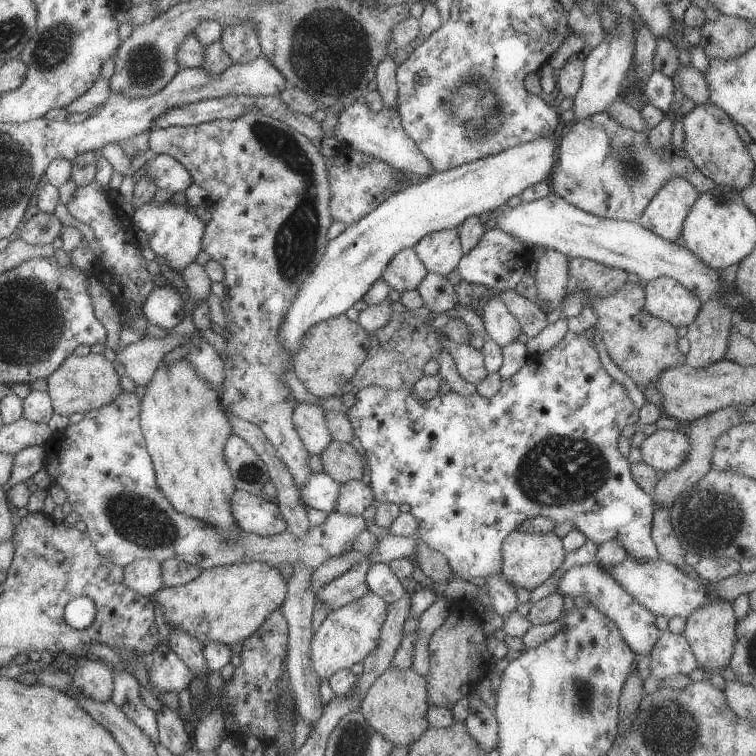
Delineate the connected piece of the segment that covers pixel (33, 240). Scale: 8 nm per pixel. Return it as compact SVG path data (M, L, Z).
M40 212L31 216L25 224L17 229L17 237L29 245L50 245L55 237L59 235L62 227L61 222L53 213Z

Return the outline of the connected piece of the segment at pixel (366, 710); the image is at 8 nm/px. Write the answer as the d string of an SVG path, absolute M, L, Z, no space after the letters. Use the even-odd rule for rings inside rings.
M390 667L367 688L365 696L361 698L358 712L361 712L367 725L381 738L385 738L385 742L389 742L391 746L410 746L429 728L427 708L428 693L425 679L411 667L405 670Z

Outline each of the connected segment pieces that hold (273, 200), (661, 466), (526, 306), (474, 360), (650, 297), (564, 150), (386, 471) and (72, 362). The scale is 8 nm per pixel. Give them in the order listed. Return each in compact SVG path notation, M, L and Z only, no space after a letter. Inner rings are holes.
M249 112L249 114L243 114L234 120L218 119L212 122L205 122L197 125L188 125L187 127L168 127L165 129L151 129L149 133L149 148L148 154L165 154L170 158L173 158L176 162L179 162L185 168L185 171L189 174L191 181L204 190L207 190L207 194L213 194L209 198L209 202L206 207L209 210L211 220L204 225L204 234L201 240L201 248L199 250L205 251L209 255L210 260L221 264L221 268L224 271L224 278L222 285L224 287L227 297L220 302L222 307L222 315L227 320L227 326L225 326L225 350L219 354L221 362L223 362L223 384L221 384L221 390L219 390L218 400L222 409L227 410L227 414L231 412L233 416L241 418L241 420L247 420L251 424L255 424L261 433L269 440L269 444L273 446L277 458L285 464L285 468L289 470L291 478L293 478L293 484L297 488L297 494L301 492L301 486L305 484L305 480L311 476L311 470L307 466L307 450L301 443L292 422L292 411L294 398L291 390L283 384L283 376L285 372L291 368L291 362L289 362L289 356L285 354L279 338L277 338L277 330L279 330L279 324L285 316L285 310L293 304L293 298L297 296L297 290L301 286L301 282L309 276L311 270L317 266L317 262L321 260L323 252L325 252L325 246L327 245L327 232L333 218L329 214L329 198L331 198L331 192L329 192L329 176L327 176L327 170L325 168L325 159L320 154L320 150L315 148L311 142L295 132L289 126L265 116L263 112Z
M656 430L647 436L641 446L642 462L655 471L673 470L687 460L689 440L682 431Z
M515 290L499 291L499 298L517 320L520 332L528 338L537 336L548 325L546 314L537 306L537 303L523 298Z
M440 331L439 334L441 334L439 344L451 356L457 374L467 383L475 386L479 384L488 374L480 350L471 348L467 343L456 344L448 340Z
M656 277L644 287L644 310L675 327L687 327L698 314L700 303L673 278Z
M605 111L571 125L556 148L554 168L548 179L550 191L568 204L599 218L637 221L669 178L683 178L698 195L715 188L709 178L699 173L683 149L676 149L669 142L665 150L653 152L647 144L646 132L622 128Z
M567 331L565 336L555 344L555 346L551 346L549 350L545 350L542 354L533 353L530 354L523 366L515 372L510 378L502 381L501 387L499 391L491 398L481 397L479 394L474 393L472 396L462 396L450 390L445 394L437 394L433 396L431 400L417 400L415 396L413 396L413 392L411 390L402 390L399 388L398 390L389 390L389 388L381 388L381 386L370 385L364 387L363 389L358 389L354 392L355 403L347 410L346 416L349 418L349 423L353 428L354 436L359 440L359 444L361 445L361 450L363 450L363 454L365 454L365 458L367 460L367 464L369 466L369 471L367 473L366 481L370 485L371 491L375 497L375 500L378 503L383 502L391 502L392 504L397 504L400 506L402 504L408 504L411 508L410 514L417 520L418 523L418 539L421 540L424 544L427 544L429 548L443 554L447 561L449 562L450 570L455 576L459 576L459 578L463 578L465 581L469 581L475 577L477 578L485 578L485 576L493 576L493 574L499 574L501 572L501 564L502 564L502 556L501 556L501 544L505 539L505 536L509 534L509 532L515 531L518 529L519 524L524 522L525 520L529 520L531 518L544 517L549 518L549 520L553 520L553 522L560 524L565 522L565 520L569 520L581 534L585 536L586 540L594 540L594 541L602 541L602 540L611 540L616 539L625 552L627 552L627 556L629 558L635 558L635 560L659 560L659 554L657 553L655 544L651 538L651 526L652 526L652 513L654 512L654 502L651 498L651 495L646 494L635 482L630 474L629 470L629 462L621 456L618 452L618 441L620 438L619 432L623 428L623 426L634 425L638 422L638 412L637 406L631 402L628 396L628 392L623 388L623 385L616 382L605 372L601 362L599 361L599 356L597 355L597 350L594 347L594 344L587 340L587 338L582 334L573 334L571 331Z
M89 352L87 356L67 356L61 366L45 380L53 413L68 418L71 414L87 413L110 404L123 392L119 384L120 373L117 365L109 362L103 354Z

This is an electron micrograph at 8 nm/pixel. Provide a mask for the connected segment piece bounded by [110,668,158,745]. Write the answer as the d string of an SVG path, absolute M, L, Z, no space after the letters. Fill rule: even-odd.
M115 668L112 672L112 692L110 700L131 720L141 732L151 740L158 743L158 729L156 726L156 713L143 704L139 696L140 685L130 673L122 668Z

